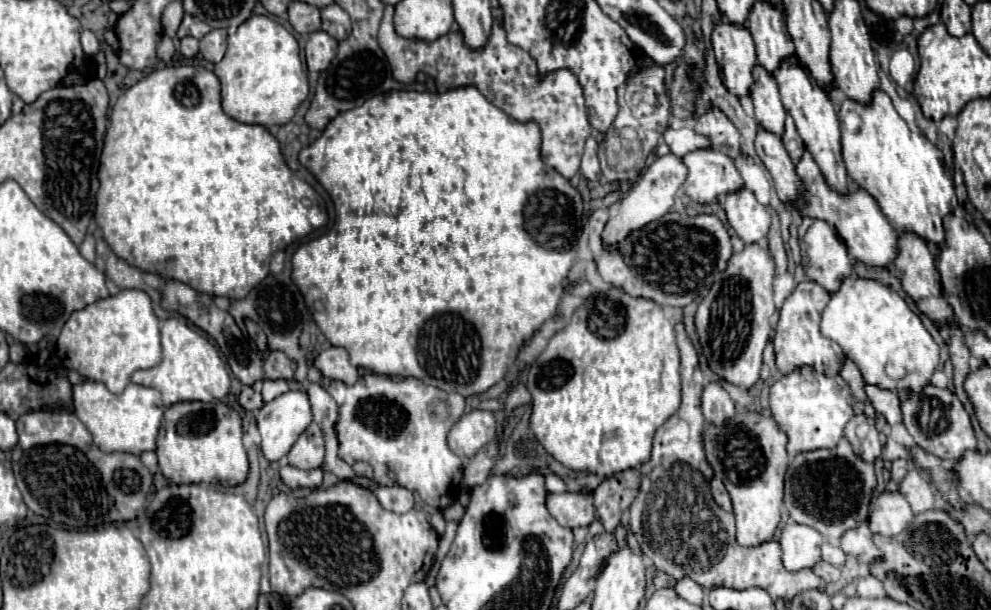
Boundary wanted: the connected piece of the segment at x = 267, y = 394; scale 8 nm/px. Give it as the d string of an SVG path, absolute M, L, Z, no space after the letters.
M264 380L264 386L262 386L264 402L274 400L276 396L280 396L280 394L284 394L288 390L290 390L290 384L286 380Z

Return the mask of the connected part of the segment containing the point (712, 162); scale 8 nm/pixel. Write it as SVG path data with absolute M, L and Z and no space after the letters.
M694 150L684 158L688 178L682 186L684 194L700 204L714 204L722 196L744 188L744 180L734 160L718 150Z

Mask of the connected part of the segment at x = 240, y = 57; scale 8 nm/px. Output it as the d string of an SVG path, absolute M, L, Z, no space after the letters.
M266 16L248 18L232 36L228 36L228 50L214 66L214 74L222 84L222 110L242 124L260 124L264 128L282 126L292 120L296 108L308 98L308 78L300 62L300 48L296 38L284 26Z

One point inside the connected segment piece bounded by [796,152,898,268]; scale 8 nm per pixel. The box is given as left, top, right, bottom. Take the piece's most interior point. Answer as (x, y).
(856, 217)

